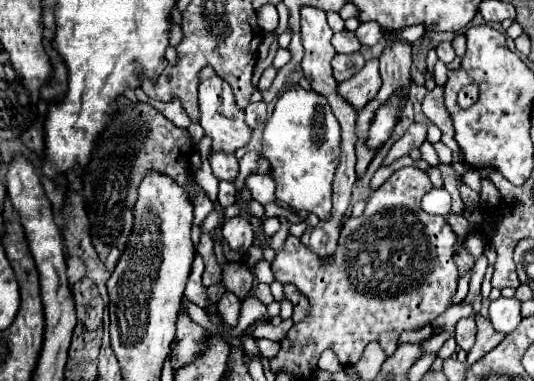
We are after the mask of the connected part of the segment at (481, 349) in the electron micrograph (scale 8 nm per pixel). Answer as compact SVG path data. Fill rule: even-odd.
M476 315L476 325L478 325L478 333L476 333L474 347L468 351L466 365L474 365L478 359L482 359L488 351L492 351L504 339L504 333L494 331L490 321L484 319L482 315Z

